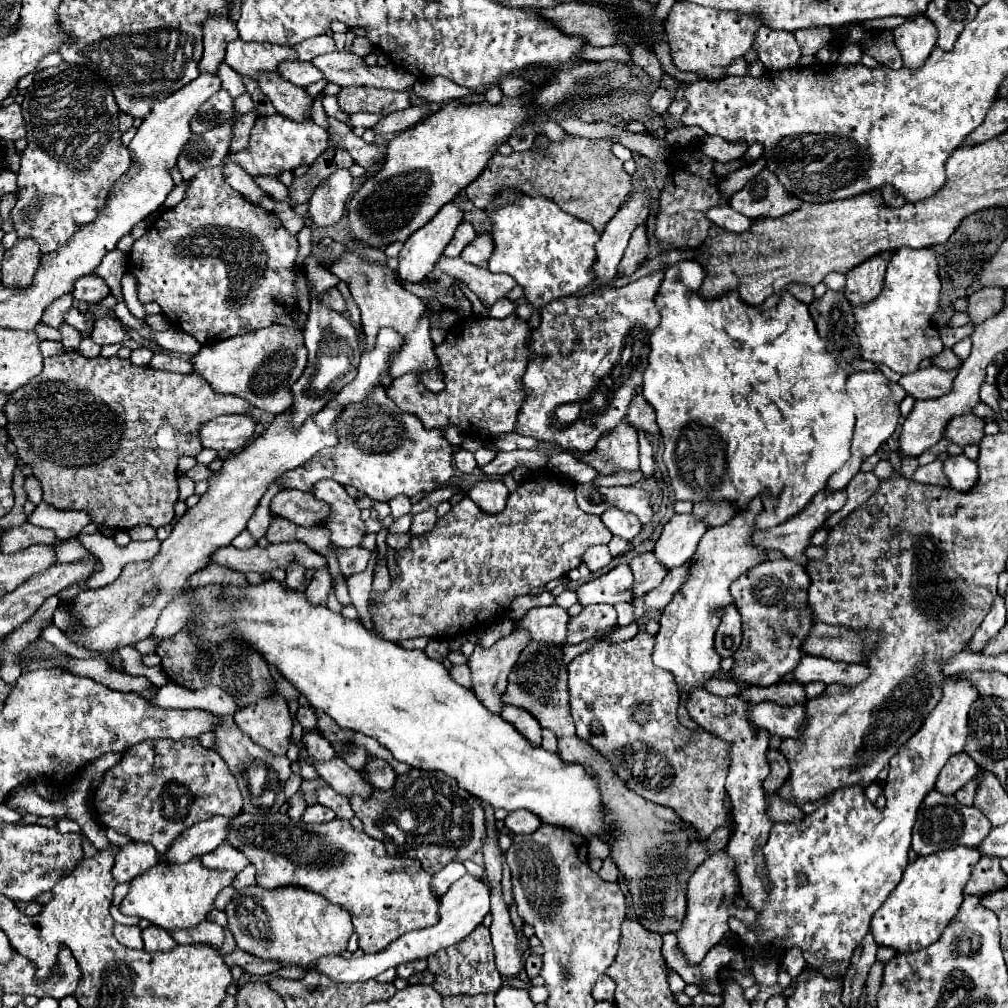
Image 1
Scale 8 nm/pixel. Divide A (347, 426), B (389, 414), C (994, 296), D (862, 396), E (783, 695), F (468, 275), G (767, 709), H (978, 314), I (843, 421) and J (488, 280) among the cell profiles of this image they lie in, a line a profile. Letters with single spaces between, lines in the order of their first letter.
A B
C H
D
E
F J
G
I

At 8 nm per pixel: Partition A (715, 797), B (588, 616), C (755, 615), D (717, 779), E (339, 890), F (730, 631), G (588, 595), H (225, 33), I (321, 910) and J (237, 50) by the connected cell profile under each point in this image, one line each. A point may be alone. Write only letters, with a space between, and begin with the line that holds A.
A D
B
C
E
F
G
H
I
J

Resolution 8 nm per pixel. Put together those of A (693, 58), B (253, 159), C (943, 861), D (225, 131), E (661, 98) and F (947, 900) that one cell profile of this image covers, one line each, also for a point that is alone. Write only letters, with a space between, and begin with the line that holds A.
A
B
C F
D
E

